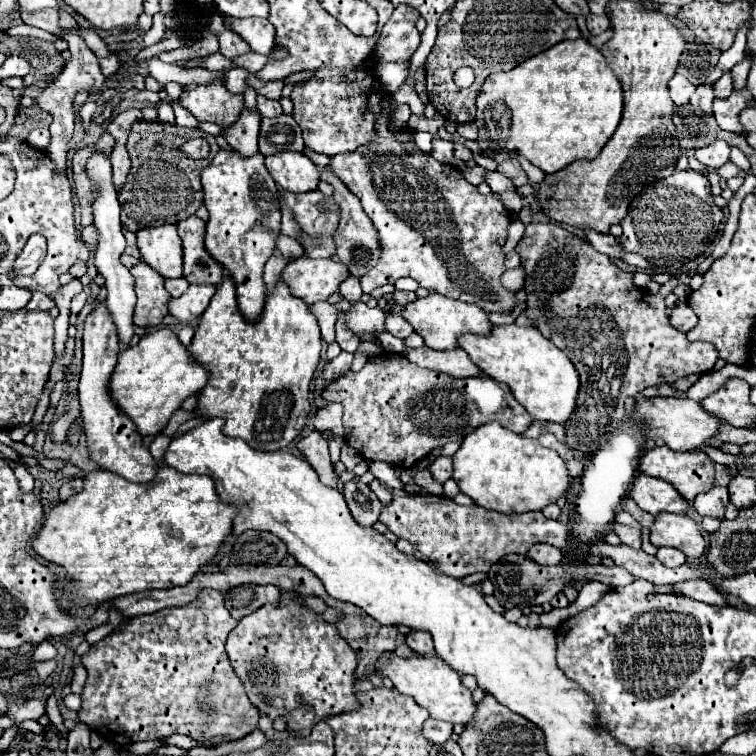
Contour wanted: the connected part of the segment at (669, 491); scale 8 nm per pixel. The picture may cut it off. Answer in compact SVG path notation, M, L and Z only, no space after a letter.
M639 474L633 482L633 490L629 494L643 510L657 516L661 512L673 512L673 514L687 514L689 502L677 494L677 490L665 482L657 480L645 474Z

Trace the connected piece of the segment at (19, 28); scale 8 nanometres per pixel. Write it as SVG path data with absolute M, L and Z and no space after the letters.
M24 23L20 25L15 25L15 28L11 28L7 34L11 34L11 36L32 36L38 39L42 39L48 42L54 43L55 41L61 39L61 37L51 34L45 30L41 30L36 27L32 27L26 25Z

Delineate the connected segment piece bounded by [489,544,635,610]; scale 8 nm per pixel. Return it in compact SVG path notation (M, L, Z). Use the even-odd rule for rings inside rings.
M537 544L533 546L529 552L529 556L523 556L523 554L509 554L505 558L501 558L501 562L493 564L491 570L489 570L489 580L495 588L495 598L507 608L525 608L525 606L531 606L533 604L545 604L545 602L551 602L561 590L563 586L571 584L571 582L577 582L577 580L599 580L607 586L623 586L623 584L629 584L635 580L635 576L631 576L625 568L621 566L603 566L603 564L597 564L597 566L589 566L589 564L559 564L563 560L563 552L555 546L549 546L549 544ZM539 564L547 564L547 566L537 566ZM551 564L557 564L557 566L551 566Z

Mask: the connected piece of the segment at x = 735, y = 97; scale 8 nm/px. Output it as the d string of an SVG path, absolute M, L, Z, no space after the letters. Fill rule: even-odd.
M741 88L741 90L735 90L729 98L721 100L721 98L715 98L713 100L713 116L717 120L717 124L723 128L723 130L729 130L729 132L735 132L735 134L741 134L741 136L747 136L747 130L741 126L739 122L739 112L743 108L747 108L747 104L751 102L751 90L747 88Z

